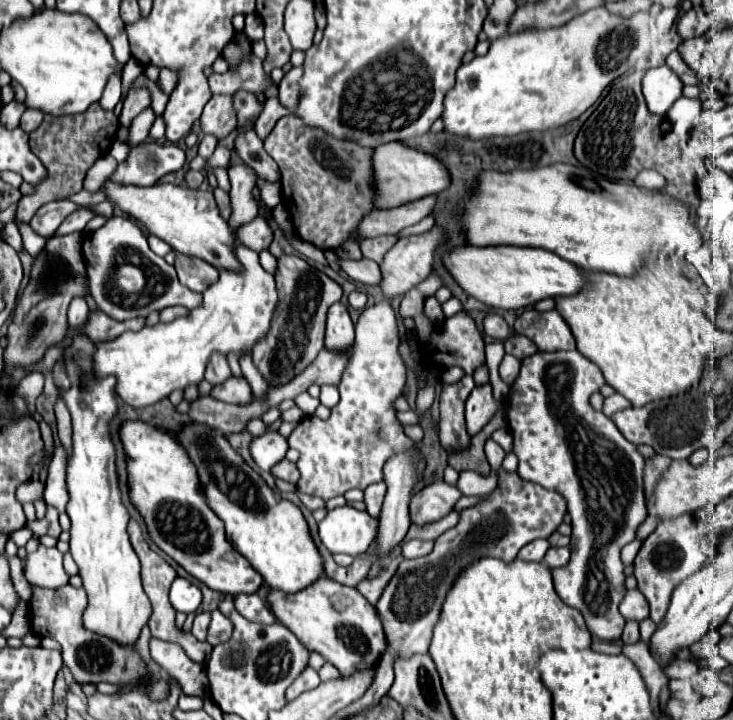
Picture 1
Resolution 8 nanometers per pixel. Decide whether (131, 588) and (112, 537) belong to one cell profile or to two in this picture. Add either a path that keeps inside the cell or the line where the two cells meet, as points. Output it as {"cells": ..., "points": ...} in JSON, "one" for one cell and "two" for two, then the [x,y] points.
{"cells":"one","points":[[113,561]]}

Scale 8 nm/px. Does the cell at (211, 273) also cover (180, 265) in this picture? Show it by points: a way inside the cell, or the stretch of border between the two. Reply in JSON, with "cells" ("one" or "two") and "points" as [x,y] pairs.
{"cells":"one","points":[[195,271]]}

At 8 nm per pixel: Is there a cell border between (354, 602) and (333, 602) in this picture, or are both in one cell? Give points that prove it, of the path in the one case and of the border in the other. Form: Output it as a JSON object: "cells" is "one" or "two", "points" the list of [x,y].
{"cells":"one","points":[[344,602]]}

